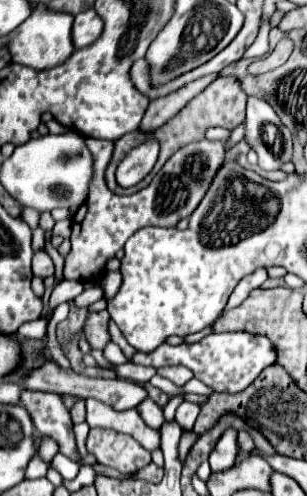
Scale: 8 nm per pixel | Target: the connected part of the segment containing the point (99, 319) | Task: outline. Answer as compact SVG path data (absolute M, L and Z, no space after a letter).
M101 310L101 312L93 312L87 316L87 322L85 322L85 336L91 344L91 348L99 348L103 350L109 342L111 342L111 336L109 336L109 312L107 310Z

